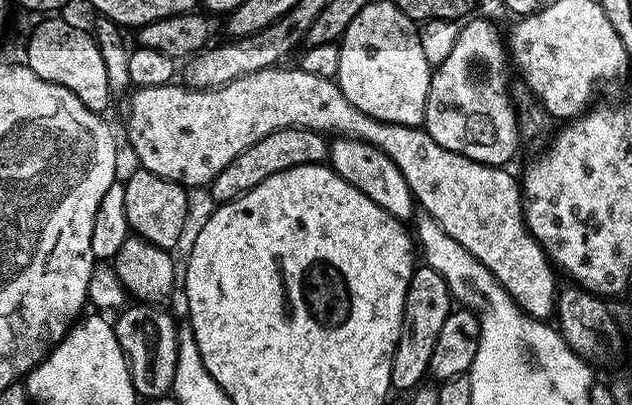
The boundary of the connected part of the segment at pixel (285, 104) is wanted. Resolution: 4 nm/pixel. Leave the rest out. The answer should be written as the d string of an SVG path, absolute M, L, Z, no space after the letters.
M285 68L244 74L222 86L212 86L209 90L194 90L185 84L134 89L127 98L129 115L125 118L125 134L129 137L129 146L134 156L141 161L138 162L140 169L155 172L155 176L163 176L163 180L171 180L186 188L205 188L215 180L215 176L219 176L219 172L223 172L223 168L227 168L227 164L231 164L231 160L235 160L235 156L239 156L239 152L251 148L251 144L263 140L263 136L276 130L302 126L326 136L357 138L379 148L379 152L383 152L397 165L399 172L403 172L403 180L407 180L407 188L413 194L414 203L420 209L422 206L424 213L433 218L435 224L439 224L439 228L451 236L451 240L463 244L463 248L467 248L467 252L471 252L479 264L488 268L496 276L499 285L530 318L549 320L554 317L559 293L558 275L545 255L545 250L525 227L521 188L518 179L508 174L508 169L479 164L467 156L459 156L459 152L451 152L443 148L443 144L435 144L433 137L421 126L391 124L375 120L367 116L367 112L359 112L359 108L355 108L355 104L343 96L332 78L324 78L300 68L281 69Z

